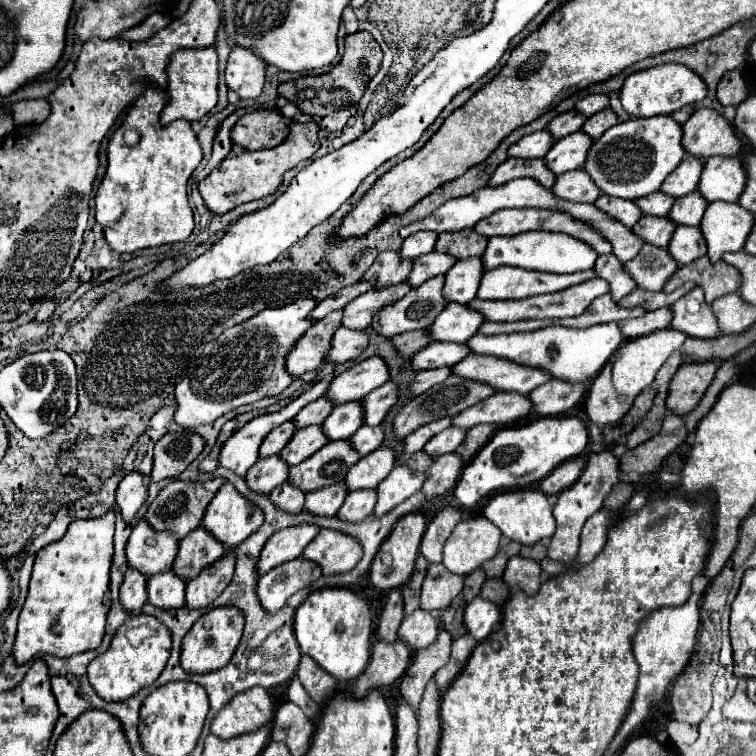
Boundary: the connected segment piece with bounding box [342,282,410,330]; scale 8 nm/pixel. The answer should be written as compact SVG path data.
M406 282L384 288L384 290L368 290L366 294L358 296L356 300L352 300L350 304L346 304L344 312L344 320L342 326L344 328L352 328L352 330L366 330L372 322L372 318L388 304L394 304L396 300L400 300L406 292L410 290L410 286Z

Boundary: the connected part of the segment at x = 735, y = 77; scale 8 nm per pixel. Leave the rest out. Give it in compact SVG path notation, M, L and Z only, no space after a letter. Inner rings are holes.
M740 70L726 72L718 84L716 96L724 108L726 106L738 106L742 100L746 100L748 90L746 90L746 82L742 78L742 72Z

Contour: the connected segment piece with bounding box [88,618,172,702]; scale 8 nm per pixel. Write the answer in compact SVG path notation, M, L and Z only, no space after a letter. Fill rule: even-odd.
M152 618L152 636L144 638L136 647L133 647L128 641L126 630L120 628L116 632L116 636L112 638L112 644L104 652L104 656L90 662L88 682L92 682L92 688L96 690L96 694L102 700L106 700L106 702L124 702L124 700L132 698L136 692L140 692L142 688L152 686L158 680L160 672L164 670L164 666L168 662L170 650L172 650L170 632L168 632L166 626L162 626L154 618Z

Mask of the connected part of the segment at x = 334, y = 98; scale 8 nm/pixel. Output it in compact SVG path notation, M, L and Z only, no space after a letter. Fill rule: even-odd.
M354 32L354 34L346 36L346 52L344 52L340 64L336 64L328 74L302 76L298 80L284 82L278 86L278 94L284 96L288 102L296 104L300 108L300 112L304 112L304 114L328 116L332 112L338 112L346 106L356 104L362 98L362 94L368 86L368 80L372 80L374 74L378 72L380 64L382 64L382 50L376 40L372 42L370 32Z

